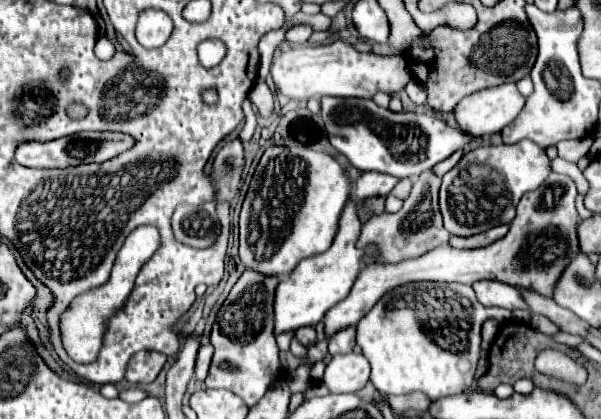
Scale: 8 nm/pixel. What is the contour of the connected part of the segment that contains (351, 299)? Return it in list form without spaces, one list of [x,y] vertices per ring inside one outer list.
[[[549,173],[549,177],[535,191],[529,191],[521,197],[517,205],[517,217],[513,219],[509,233],[481,249],[453,249],[449,245],[435,247],[433,251],[405,259],[399,263],[375,263],[361,269],[351,293],[347,299],[339,301],[325,315],[325,335],[333,335],[337,329],[359,323],[373,305],[389,291],[417,281],[441,281],[441,283],[465,283],[473,285],[475,281],[501,281],[513,287],[537,291],[543,297],[553,299],[555,285],[563,275],[563,269],[571,263],[571,257],[581,253],[579,249],[579,215],[575,209],[577,187],[575,181],[567,175]]]

